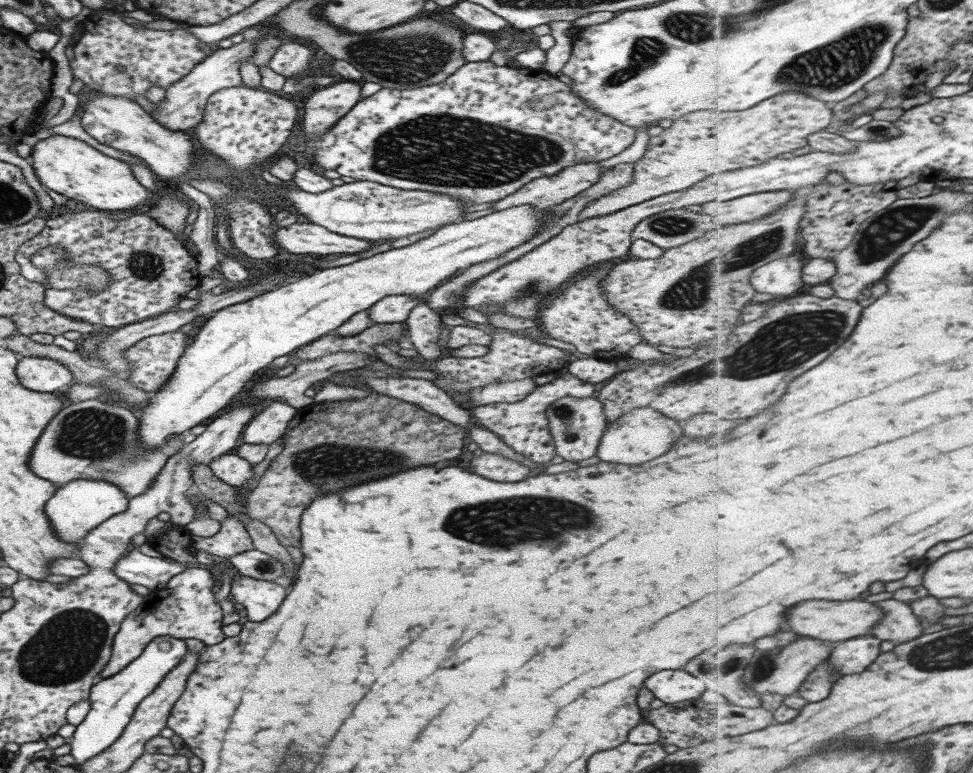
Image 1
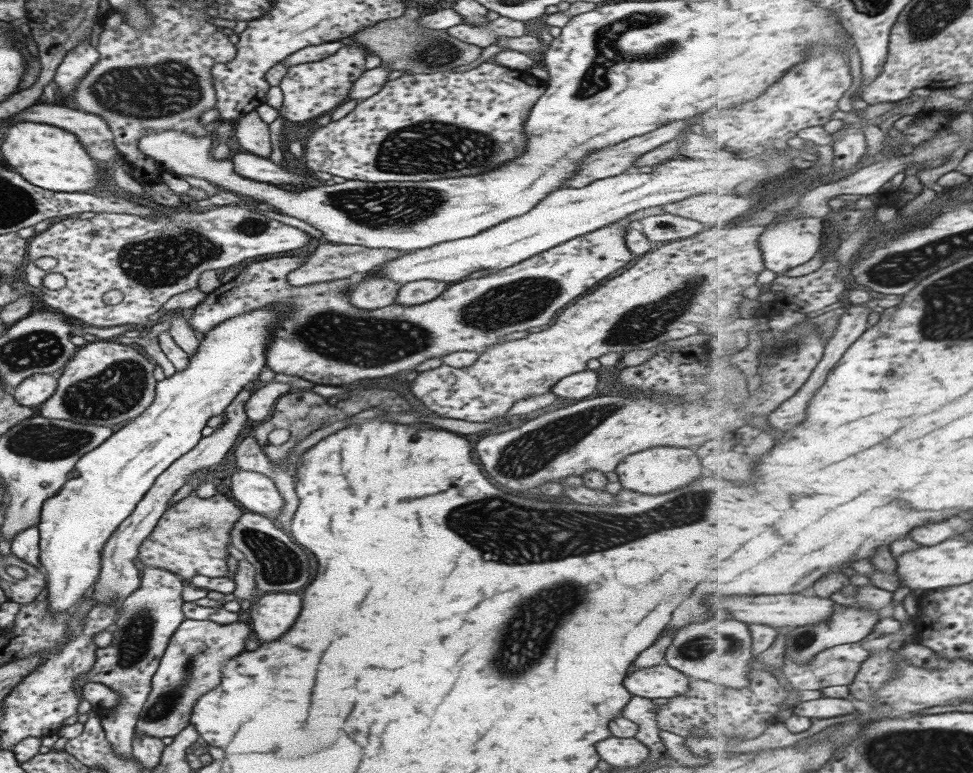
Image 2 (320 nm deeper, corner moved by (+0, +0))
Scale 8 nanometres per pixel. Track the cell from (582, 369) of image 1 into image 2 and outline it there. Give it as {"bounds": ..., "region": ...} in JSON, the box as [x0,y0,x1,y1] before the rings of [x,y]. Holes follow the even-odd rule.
{"bounds":[550,368,600,400],"region":[[[586,368],[581,372],[564,376],[550,388],[550,391],[559,399],[581,400],[589,396],[600,385],[595,371]]]}

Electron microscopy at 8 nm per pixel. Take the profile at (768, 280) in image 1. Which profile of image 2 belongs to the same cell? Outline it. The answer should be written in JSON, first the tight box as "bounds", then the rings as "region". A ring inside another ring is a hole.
{"bounds":[760,211,827,275],"region":[[[787,211],[771,217],[764,234],[760,236],[760,247],[766,268],[778,275],[786,274],[791,268],[813,260],[823,247],[823,229],[827,227],[824,219],[811,219],[803,213]]]}

